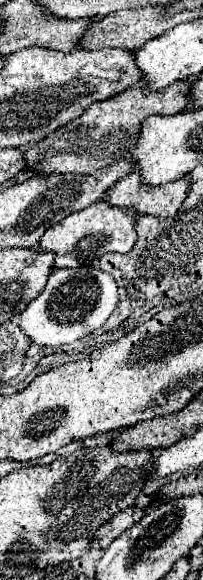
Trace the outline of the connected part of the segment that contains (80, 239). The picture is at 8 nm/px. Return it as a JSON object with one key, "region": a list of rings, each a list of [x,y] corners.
{"region":[[[97,201],[85,207],[85,211],[77,211],[65,217],[61,223],[49,227],[39,241],[39,249],[55,253],[55,261],[53,261],[55,269],[63,269],[63,267],[77,269],[83,265],[91,265],[95,259],[99,259],[109,251],[119,251],[119,253],[131,251],[131,247],[137,241],[133,219],[135,219],[135,211],[109,207],[107,203]]]}

